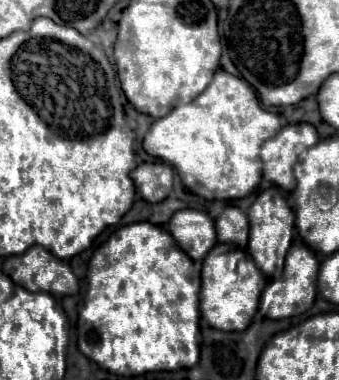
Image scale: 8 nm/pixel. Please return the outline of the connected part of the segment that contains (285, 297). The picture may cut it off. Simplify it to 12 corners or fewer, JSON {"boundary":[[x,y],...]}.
{"boundary":[[291,246],[259,312],[289,318],[313,306],[319,262]]}

